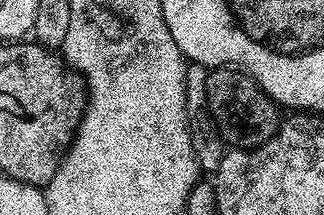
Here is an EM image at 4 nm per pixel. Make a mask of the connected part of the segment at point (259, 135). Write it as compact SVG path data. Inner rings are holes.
M215 67L208 72L207 111L215 132L228 146L236 149L259 148L278 133L281 124L280 106L254 79L235 67Z

